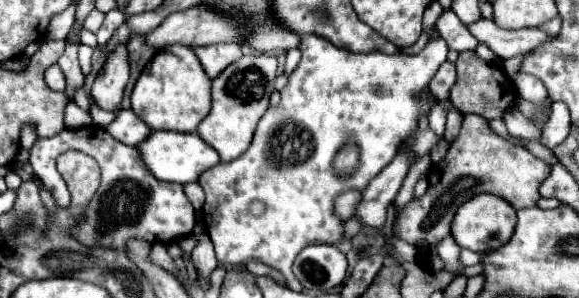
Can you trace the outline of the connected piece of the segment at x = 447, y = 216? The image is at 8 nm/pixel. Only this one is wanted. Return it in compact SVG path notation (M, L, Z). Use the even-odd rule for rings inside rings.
M465 115L459 137L451 143L443 161L433 163L429 169L429 187L423 197L413 199L397 217L395 231L401 239L415 245L417 241L427 241L429 249L451 233L451 221L457 207L479 193L495 193L507 197L515 209L535 207L539 201L539 185L551 173L551 167L541 159L533 157L527 149L511 145L499 137L483 117Z

